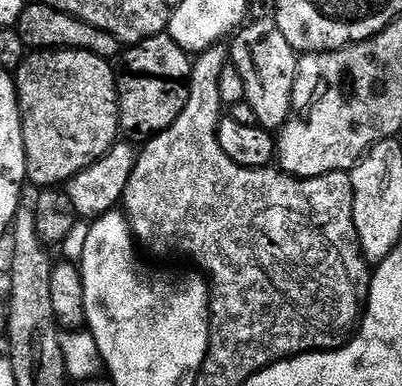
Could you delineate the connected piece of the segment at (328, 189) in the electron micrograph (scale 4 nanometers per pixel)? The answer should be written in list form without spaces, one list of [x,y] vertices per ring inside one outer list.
[[[221,42],[193,60],[187,102],[171,127],[144,141],[145,149],[140,149],[135,170],[127,182],[123,212],[142,245],[145,243],[161,256],[168,252],[189,255],[195,263],[205,264],[206,270],[213,272],[209,340],[215,342],[209,342],[209,346],[231,346],[227,342],[253,338],[253,346],[265,346],[265,368],[270,368],[278,360],[288,360],[303,352],[340,348],[354,335],[363,313],[357,308],[353,276],[357,274],[361,288],[357,292],[363,292],[363,276],[371,276],[371,265],[361,255],[355,230],[353,178],[349,172],[304,178],[290,176],[273,166],[244,168],[223,154],[217,137],[217,127],[223,119],[219,80],[228,63],[230,49]]]

